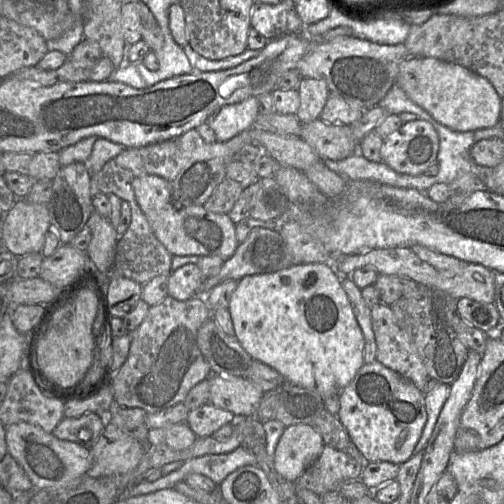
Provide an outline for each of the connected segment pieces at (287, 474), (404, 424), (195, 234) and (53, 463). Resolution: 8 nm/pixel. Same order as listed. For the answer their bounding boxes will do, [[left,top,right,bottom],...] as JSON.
[[274,424,325,482],[337,360,427,465],[132,175,238,259],[5,422,93,489]]

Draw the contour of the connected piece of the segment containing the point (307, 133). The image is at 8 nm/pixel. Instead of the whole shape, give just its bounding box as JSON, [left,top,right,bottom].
[300,118,358,160]

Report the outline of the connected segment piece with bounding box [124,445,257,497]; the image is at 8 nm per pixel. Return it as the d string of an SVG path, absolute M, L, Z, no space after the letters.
M241 445L230 453L208 454L185 461L180 469L163 475L157 481L142 481L135 487L127 489L124 496L135 497L174 488L178 482L185 481L192 473L207 476L219 486L229 474L248 465L257 466L256 456Z

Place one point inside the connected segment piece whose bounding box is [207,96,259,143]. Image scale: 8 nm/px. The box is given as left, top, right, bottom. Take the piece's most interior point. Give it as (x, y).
(230, 120)

